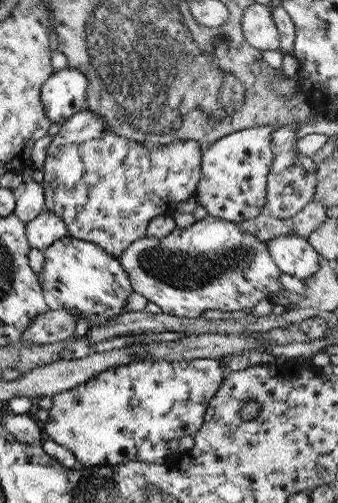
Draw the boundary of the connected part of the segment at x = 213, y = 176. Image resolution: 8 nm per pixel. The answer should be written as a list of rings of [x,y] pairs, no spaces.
[[[270,126],[248,127],[218,138],[202,149],[200,180],[193,197],[208,216],[240,224],[261,214],[265,207],[267,175],[274,158],[273,130]]]

